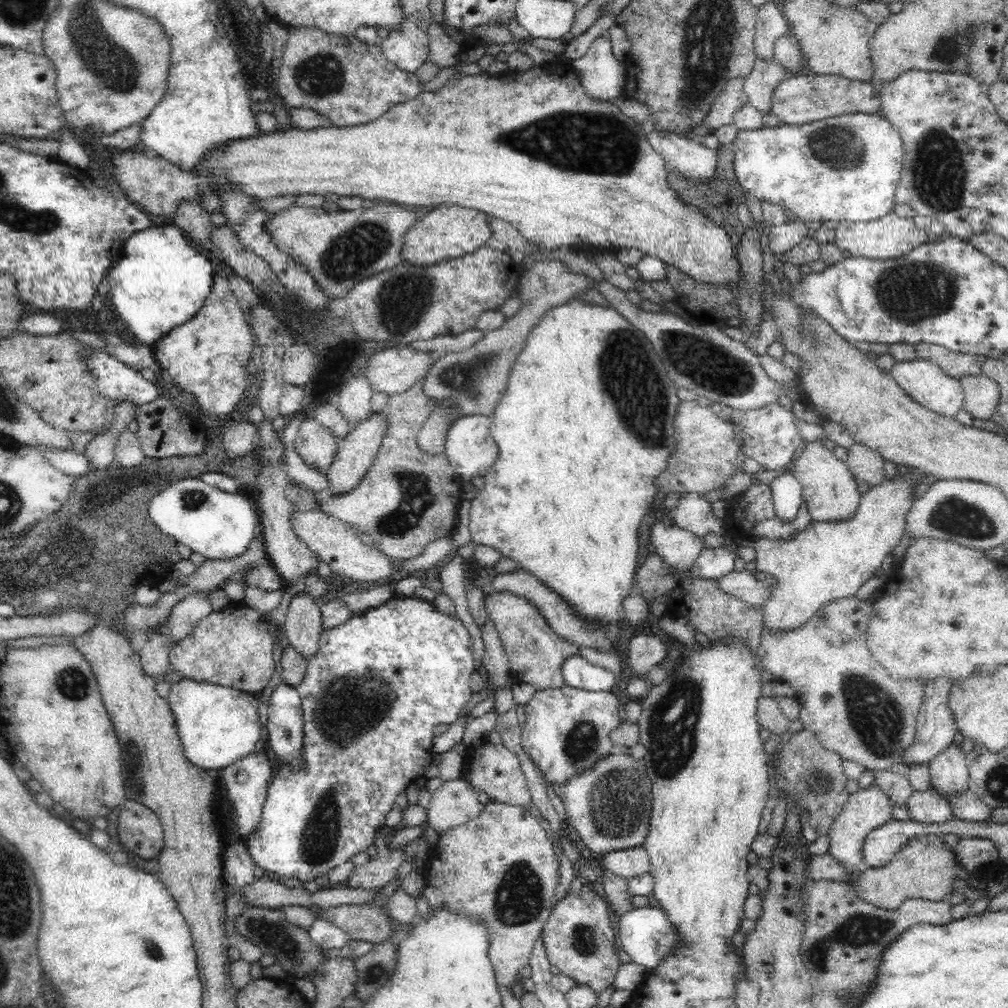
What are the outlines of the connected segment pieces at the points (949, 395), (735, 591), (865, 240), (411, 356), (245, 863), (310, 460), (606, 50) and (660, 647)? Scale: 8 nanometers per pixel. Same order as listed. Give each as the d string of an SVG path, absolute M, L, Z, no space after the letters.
M917 358L913 361L897 362L890 373L912 401L941 417L956 418L963 407L964 393L960 381L944 374L940 367L930 361Z
M745 568L742 571L732 571L719 579L719 587L726 593L738 597L750 607L761 608L771 597L773 591L771 580L760 581L756 572Z
M896 205L895 212L888 214L882 219L872 222L850 222L842 221L835 229L836 247L846 252L850 257L870 259L891 259L902 255L928 243L926 232L917 228L915 224L915 211L908 205Z
M385 346L370 356L363 372L375 393L400 394L424 379L436 359L436 355L410 346Z
M242 842L225 845L223 850L223 880L231 892L245 889L259 877L255 862L249 855L248 846Z
M311 418L301 422L294 442L296 452L307 466L326 469L338 452L338 445L334 433Z
M607 32L598 35L586 54L573 60L577 77L586 92L598 100L610 100L623 92L626 84L626 62L620 62L612 53Z
M640 634L629 644L629 662L638 675L648 674L667 656L667 643L659 636Z

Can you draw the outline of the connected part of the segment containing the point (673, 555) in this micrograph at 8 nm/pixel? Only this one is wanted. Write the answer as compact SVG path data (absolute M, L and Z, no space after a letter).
M664 521L653 524L651 539L652 551L677 570L689 568L706 549L702 536L696 536L674 523L667 525Z

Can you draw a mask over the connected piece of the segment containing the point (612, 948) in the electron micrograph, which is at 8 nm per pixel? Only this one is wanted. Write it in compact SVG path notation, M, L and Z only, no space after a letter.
M583 882L578 893L566 890L562 898L553 902L541 937L549 964L569 976L576 985L588 985L596 993L613 986L623 956L616 949L608 905L592 885Z

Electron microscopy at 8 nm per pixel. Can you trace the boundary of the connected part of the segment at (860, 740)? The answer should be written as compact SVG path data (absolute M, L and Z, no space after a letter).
M854 595L827 603L802 626L792 630L772 630L763 624L755 658L766 675L794 688L794 698L801 704L800 720L804 729L816 736L825 750L837 753L843 761L852 760L873 771L892 771L898 765L912 768L906 763L906 750L914 746L925 684L920 678L910 678L910 682L894 680L886 667L873 657L867 645L872 612L870 601Z

